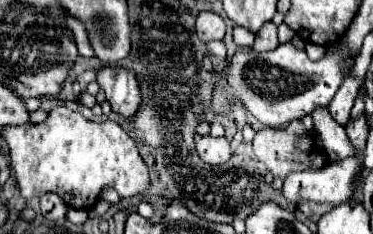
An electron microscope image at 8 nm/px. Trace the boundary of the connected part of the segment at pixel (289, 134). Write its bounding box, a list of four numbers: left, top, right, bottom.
[253,120,329,178]

